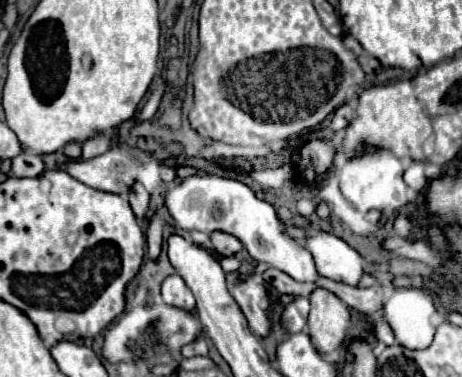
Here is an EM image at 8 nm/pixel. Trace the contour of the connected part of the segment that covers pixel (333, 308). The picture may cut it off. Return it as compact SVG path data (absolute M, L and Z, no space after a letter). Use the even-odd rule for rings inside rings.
M316 288L310 294L310 304L312 310L308 318L308 332L312 342L322 354L330 354L346 338L350 328L350 308L336 294L324 288Z

